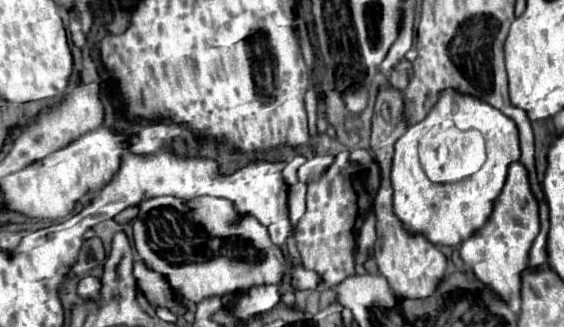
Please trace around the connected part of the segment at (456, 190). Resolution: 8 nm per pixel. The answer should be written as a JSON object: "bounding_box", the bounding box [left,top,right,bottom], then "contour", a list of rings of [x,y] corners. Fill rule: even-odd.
{"bounding_box":[391,89,519,245],"contour":[[[445,89],[426,118],[411,125],[407,133],[401,135],[395,143],[395,157],[391,169],[395,215],[409,231],[427,235],[427,239],[435,245],[459,245],[469,239],[479,227],[483,227],[483,223],[493,211],[495,199],[499,197],[505,185],[509,163],[519,161],[519,157],[519,133],[513,119],[473,95],[465,95],[455,89]],[[449,121],[459,129],[477,129],[483,133],[487,161],[483,163],[481,171],[467,177],[471,179],[471,183],[433,183],[423,177],[419,143],[435,125]]]}

